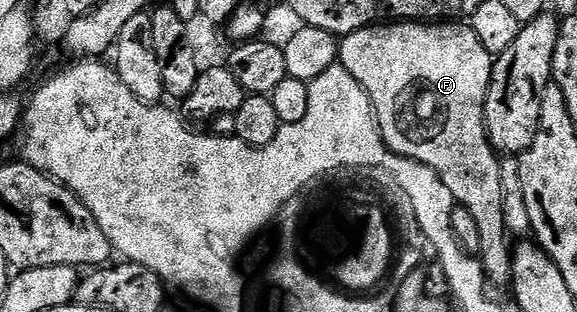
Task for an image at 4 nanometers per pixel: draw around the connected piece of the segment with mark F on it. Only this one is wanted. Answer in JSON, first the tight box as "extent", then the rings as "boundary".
{"extent":[337,22,512,287],"boundary":[[[390,22],[365,26],[363,29],[358,29],[356,32],[345,35],[338,47],[337,61],[366,89],[366,94],[370,97],[370,103],[374,105],[374,116],[378,120],[378,127],[382,133],[382,139],[386,142],[386,147],[401,158],[411,158],[428,168],[432,168],[432,172],[436,172],[436,176],[440,176],[440,180],[444,180],[444,185],[448,187],[448,192],[452,192],[455,203],[468,208],[468,212],[472,212],[472,216],[476,219],[476,225],[480,231],[480,248],[478,249],[477,257],[481,259],[487,283],[491,287],[509,287],[511,285],[512,268],[510,267],[508,246],[506,250],[508,231],[506,229],[506,221],[504,220],[502,164],[494,145],[490,143],[490,137],[486,131],[486,97],[488,96],[488,88],[492,80],[492,72],[494,71],[494,59],[495,55],[486,51],[484,44],[480,44],[476,32],[469,25],[460,22]]]}

